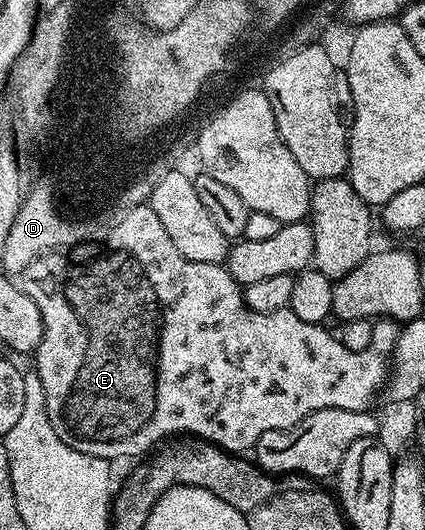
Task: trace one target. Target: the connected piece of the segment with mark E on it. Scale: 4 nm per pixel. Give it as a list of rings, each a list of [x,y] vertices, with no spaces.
[[[146,203],[142,208],[138,208],[138,212],[134,212],[134,216],[130,216],[130,220],[126,220],[126,224],[122,224],[122,228],[118,229],[114,238],[116,242],[112,242],[111,248],[106,248],[102,256],[94,256],[94,252],[75,252],[73,248],[48,252],[30,262],[20,273],[21,288],[32,298],[32,302],[36,302],[42,315],[42,337],[38,347],[32,353],[32,359],[34,359],[32,368],[37,372],[44,386],[48,422],[52,422],[52,430],[56,430],[60,442],[72,446],[72,450],[80,450],[89,456],[98,456],[102,460],[111,462],[117,461],[117,456],[142,458],[155,446],[161,445],[165,441],[162,439],[169,432],[178,432],[174,434],[189,434],[199,440],[208,440],[231,454],[246,454],[253,449],[260,434],[268,434],[268,430],[284,430],[288,426],[296,426],[296,422],[300,422],[316,410],[335,408],[368,412],[375,407],[374,399],[377,398],[382,383],[384,383],[383,388],[387,383],[388,373],[392,368],[394,348],[398,344],[400,328],[395,321],[389,318],[379,319],[374,324],[374,340],[368,346],[368,350],[353,352],[348,350],[348,346],[342,344],[337,335],[330,336],[325,323],[300,322],[296,314],[289,310],[254,312],[246,307],[246,297],[240,286],[260,282],[263,278],[272,278],[276,274],[294,276],[311,267],[314,259],[314,230],[309,223],[283,224],[280,230],[276,230],[273,238],[264,238],[261,242],[242,238],[231,243],[224,266],[208,262],[192,262],[184,258],[184,254],[180,254],[180,250],[172,246],[172,238],[168,238],[160,218],[156,218],[156,210],[146,212]]]

